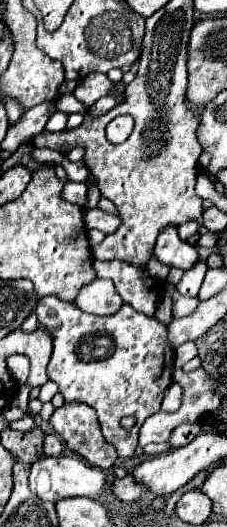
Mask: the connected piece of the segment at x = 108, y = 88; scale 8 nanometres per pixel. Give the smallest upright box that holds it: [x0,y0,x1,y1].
[74,74,126,106]

